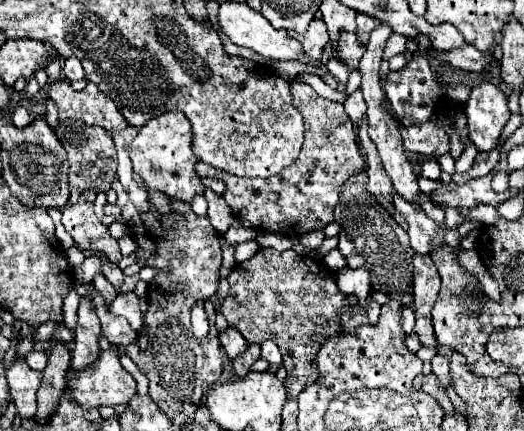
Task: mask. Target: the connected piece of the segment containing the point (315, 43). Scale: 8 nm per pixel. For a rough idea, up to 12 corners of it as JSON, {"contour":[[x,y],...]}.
{"contour":[[313,20],[301,36],[289,32],[311,60],[321,60],[329,42],[327,28]]}

